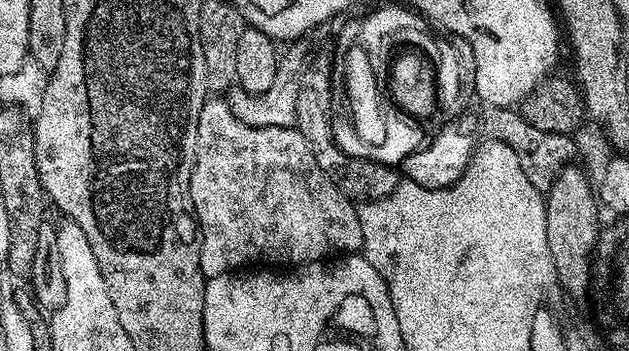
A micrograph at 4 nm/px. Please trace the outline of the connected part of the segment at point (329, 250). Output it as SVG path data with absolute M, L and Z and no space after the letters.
M209 98L204 101L202 110L198 114L198 142L196 143L196 161L194 170L190 174L190 198L192 199L192 209L196 212L196 222L200 229L200 269L207 278L226 274L243 269L245 266L299 266L301 264L312 264L316 260L327 260L337 254L356 254L363 249L362 242L362 222L357 205L326 178L326 174L314 162L314 154L302 138L302 134L296 131L295 127L275 128L266 126L265 128L255 128L246 126L246 122L238 122L234 118L234 110L230 110L227 99Z

